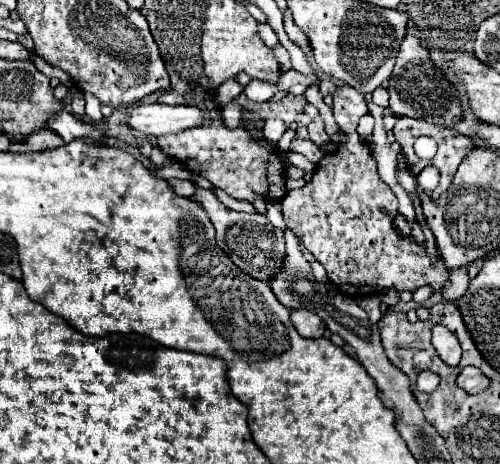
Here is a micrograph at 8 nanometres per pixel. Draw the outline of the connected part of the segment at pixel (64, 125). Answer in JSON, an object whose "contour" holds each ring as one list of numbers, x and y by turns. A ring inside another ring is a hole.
{"contour":[[63,110,61,114,57,116,51,116,47,126,57,132,65,142,71,142,71,140,77,140,77,138,91,138,95,144,103,144,105,142,105,134,101,132,99,124,91,124,91,122,83,122,79,120,77,116,73,116,71,112]]}

